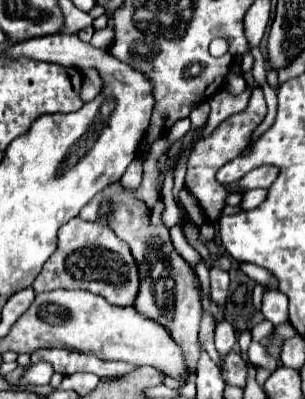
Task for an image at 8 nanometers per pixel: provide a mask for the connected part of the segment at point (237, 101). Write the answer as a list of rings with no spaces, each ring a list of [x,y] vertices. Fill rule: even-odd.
[[[249,87],[243,93],[239,93],[239,95],[231,95],[227,89],[221,89],[219,93],[215,93],[215,97],[209,99],[211,113],[209,113],[209,121],[207,121],[207,127],[203,131],[203,137],[209,135],[229,115],[243,111],[247,107],[249,95],[251,95],[251,89]]]

